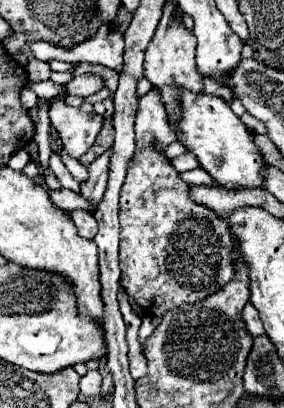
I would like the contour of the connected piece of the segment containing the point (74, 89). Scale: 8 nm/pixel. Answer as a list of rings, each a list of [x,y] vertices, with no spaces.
[[[83,74],[83,76],[75,76],[65,84],[65,94],[73,94],[73,96],[89,96],[95,94],[97,90],[103,88],[103,80],[95,74]]]

